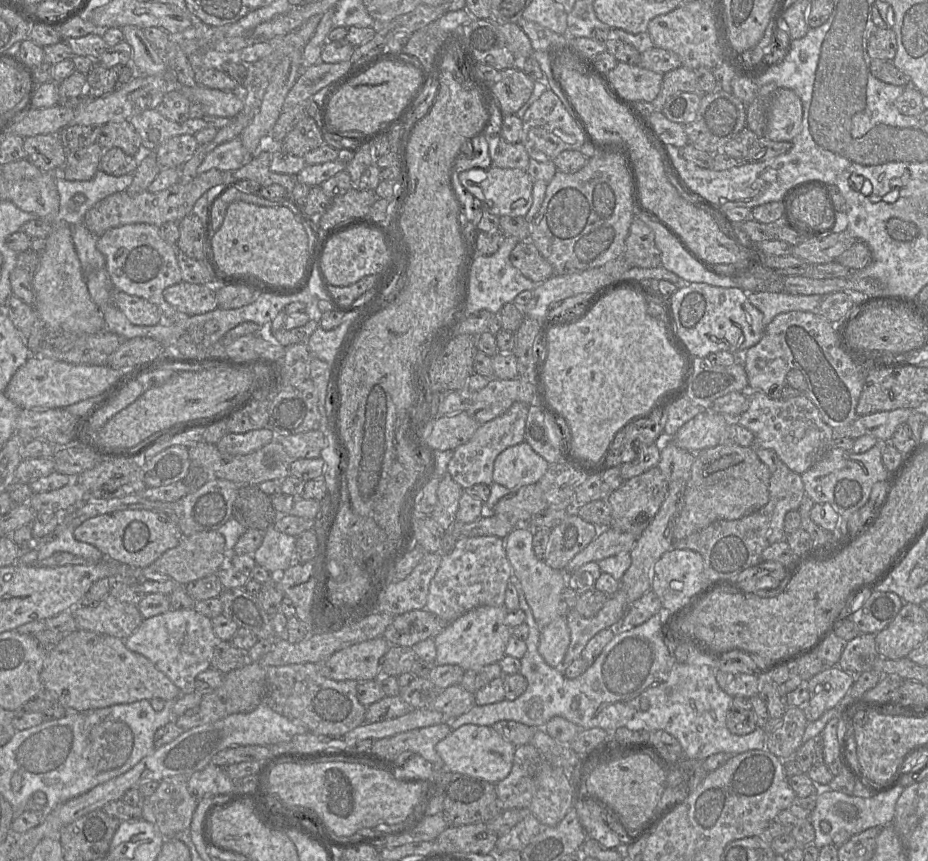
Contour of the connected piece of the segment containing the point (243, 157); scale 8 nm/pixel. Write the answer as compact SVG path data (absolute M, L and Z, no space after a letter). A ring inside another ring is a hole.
M235 137L209 152L198 167L198 174L212 168L231 174L246 165L253 155L244 147L240 137Z

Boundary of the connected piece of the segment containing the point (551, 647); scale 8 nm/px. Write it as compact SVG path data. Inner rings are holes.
M560 616L542 627L538 651L545 662L554 668L561 668L570 644L570 630L566 617Z

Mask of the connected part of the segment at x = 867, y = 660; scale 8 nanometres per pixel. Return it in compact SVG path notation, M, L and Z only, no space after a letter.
M860 634L845 643L837 666L850 674L857 676L872 670L878 654L875 634Z

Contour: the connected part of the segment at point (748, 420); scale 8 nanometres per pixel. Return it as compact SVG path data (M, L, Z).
M747 391L748 409L736 422L751 431L756 438L756 447L773 450L788 469L801 475L816 464L833 446L834 430L821 418L816 406L806 397L797 396L789 399L776 400L769 398L762 391Z

